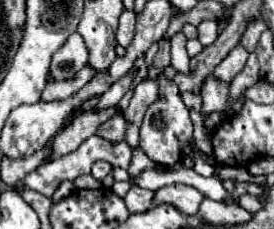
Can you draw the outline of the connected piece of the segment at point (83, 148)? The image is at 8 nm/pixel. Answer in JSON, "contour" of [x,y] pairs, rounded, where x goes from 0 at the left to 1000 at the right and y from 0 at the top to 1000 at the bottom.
{"contour":[[[332,590],[318,616],[303,616],[303,624],[288,633],[288,651],[274,651],[274,659],[259,659],[259,668],[215,686],[215,694],[193,694],[193,703],[179,703],[179,712],[135,729],[120,755],[106,755],[106,764],[84,782],[84,817],[128,825],[128,834],[157,843],[164,860],[186,860],[186,852],[201,843],[201,825],[215,817],[223,790],[237,790],[237,782],[274,790],[288,764],[325,755],[325,747],[332,747],[332,721],[339,721],[354,694],[398,703],[412,729],[449,729],[449,738],[464,738],[464,729],[471,729],[471,703],[478,703],[478,651],[464,642],[456,616],[434,624],[434,633],[412,633],[412,624],[398,624],[391,607],[376,607],[376,598],[361,598],[361,590]]]}

